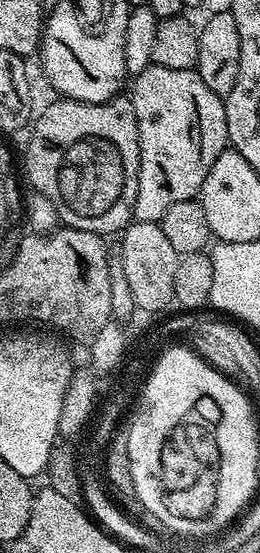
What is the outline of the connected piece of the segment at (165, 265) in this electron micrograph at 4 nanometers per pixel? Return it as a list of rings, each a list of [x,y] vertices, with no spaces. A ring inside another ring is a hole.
[[[132,220],[131,224],[122,230],[122,237],[123,242],[119,245],[117,257],[124,267],[136,310],[143,310],[148,315],[161,312],[167,304],[170,306],[175,300],[173,275],[177,275],[181,254],[173,251],[173,246],[158,221]]]

